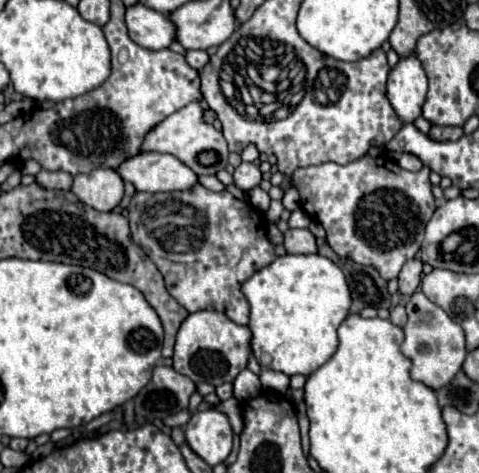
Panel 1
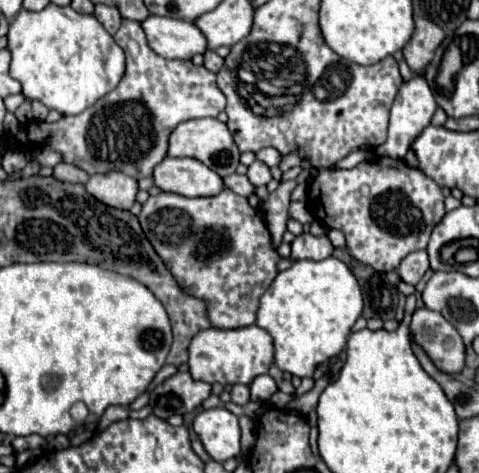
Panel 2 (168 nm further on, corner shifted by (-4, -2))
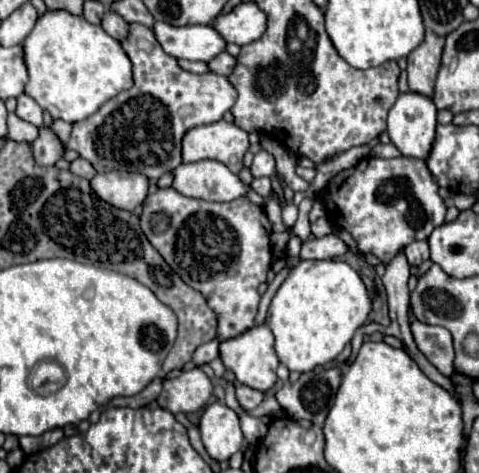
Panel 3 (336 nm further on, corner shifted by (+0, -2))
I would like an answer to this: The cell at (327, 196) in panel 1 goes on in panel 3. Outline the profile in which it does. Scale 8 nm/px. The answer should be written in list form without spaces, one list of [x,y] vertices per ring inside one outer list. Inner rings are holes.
[[[374,156],[364,158],[354,168],[342,170],[334,178],[330,178],[326,188],[318,194],[318,198],[324,202],[328,218],[338,228],[346,230],[354,238],[360,252],[376,256],[384,264],[394,260],[398,256],[398,252],[402,252],[404,246],[408,246],[408,242],[426,240],[436,226],[444,224],[444,214],[446,214],[446,204],[440,198],[436,180],[432,178],[432,174],[428,174],[424,160],[408,158],[408,156],[390,158],[390,160],[374,158]]]

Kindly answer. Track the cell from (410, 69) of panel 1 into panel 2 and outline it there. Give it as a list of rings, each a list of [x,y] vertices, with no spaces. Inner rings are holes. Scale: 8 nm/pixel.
[[[414,76],[410,82],[404,82],[392,104],[392,110],[390,110],[388,140],[376,148],[376,154],[390,156],[390,158],[404,158],[412,146],[412,138],[416,138],[416,134],[420,134],[420,130],[424,130],[430,124],[436,108],[438,106],[436,106],[434,94],[422,76]]]

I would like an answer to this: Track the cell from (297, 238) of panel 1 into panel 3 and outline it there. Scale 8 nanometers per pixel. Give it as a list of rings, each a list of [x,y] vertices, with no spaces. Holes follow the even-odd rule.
[[[330,234],[330,236],[324,236],[324,238],[314,238],[314,240],[306,240],[302,244],[302,250],[300,250],[300,258],[302,260],[308,260],[308,258],[314,258],[314,260],[326,260],[326,258],[338,258],[346,252],[346,244]]]

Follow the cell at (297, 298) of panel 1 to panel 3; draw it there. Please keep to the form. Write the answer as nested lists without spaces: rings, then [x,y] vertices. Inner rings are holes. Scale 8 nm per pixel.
[[[300,260],[274,294],[264,324],[274,334],[278,360],[296,372],[328,364],[352,340],[370,312],[364,282],[344,260]]]

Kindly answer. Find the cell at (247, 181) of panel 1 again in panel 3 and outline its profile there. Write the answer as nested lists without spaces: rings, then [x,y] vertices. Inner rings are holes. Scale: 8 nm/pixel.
[[[260,150],[258,154],[254,154],[254,160],[252,160],[252,166],[250,166],[250,172],[254,178],[262,178],[262,176],[272,176],[276,172],[274,168],[274,158]]]

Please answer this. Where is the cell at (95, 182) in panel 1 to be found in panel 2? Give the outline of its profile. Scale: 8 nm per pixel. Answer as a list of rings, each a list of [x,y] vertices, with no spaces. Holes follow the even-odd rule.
[[[108,172],[108,174],[94,174],[86,182],[86,190],[100,202],[112,208],[130,210],[136,202],[138,194],[138,182],[134,178],[128,178],[120,172]]]

